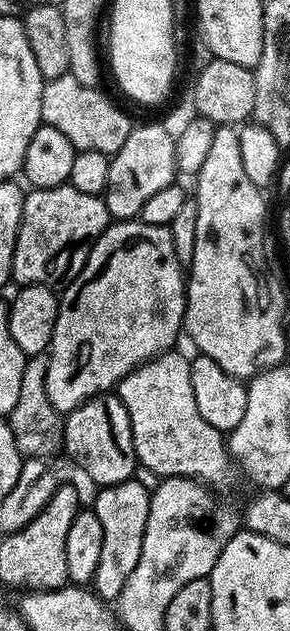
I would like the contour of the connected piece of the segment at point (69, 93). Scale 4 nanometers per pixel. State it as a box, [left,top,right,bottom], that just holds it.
[41,72,135,155]

